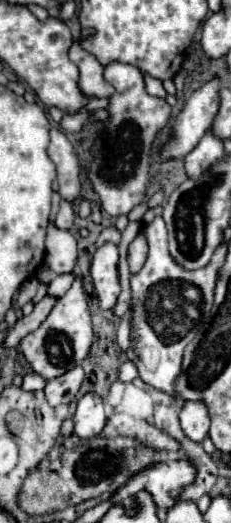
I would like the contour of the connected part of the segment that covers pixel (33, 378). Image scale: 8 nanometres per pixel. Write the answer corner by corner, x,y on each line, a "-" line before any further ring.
27,373
23,377
23,385
21,387
25,387
25,391
41,391
41,389
45,389
45,383
47,381
39,373

